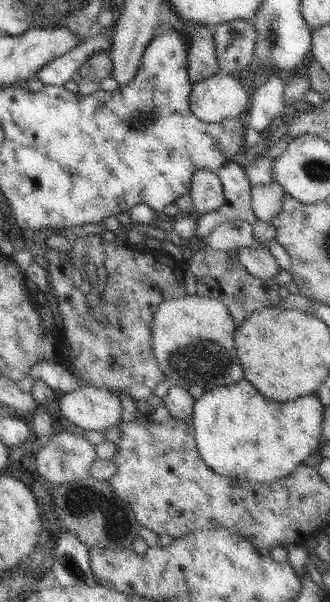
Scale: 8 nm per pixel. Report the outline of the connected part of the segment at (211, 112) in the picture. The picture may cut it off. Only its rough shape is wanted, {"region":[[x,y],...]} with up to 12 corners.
{"region":[[222,72],[194,84],[191,113],[206,124],[244,119],[250,103]]}

